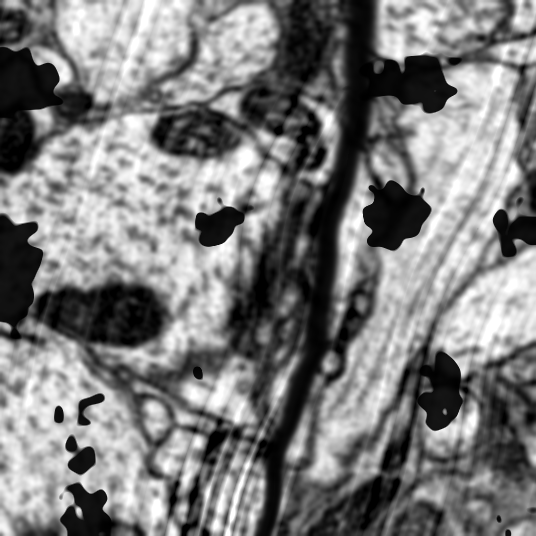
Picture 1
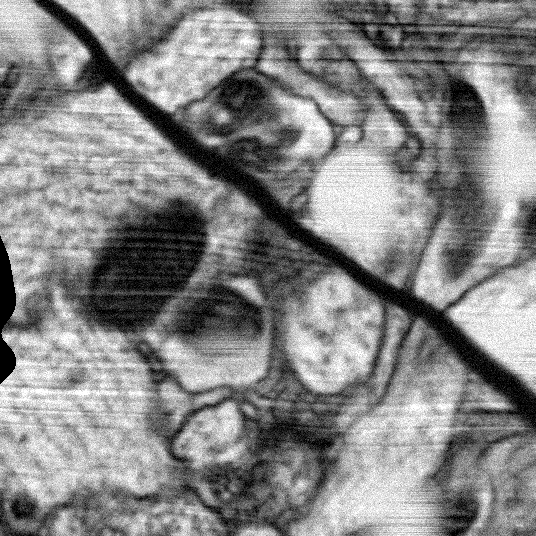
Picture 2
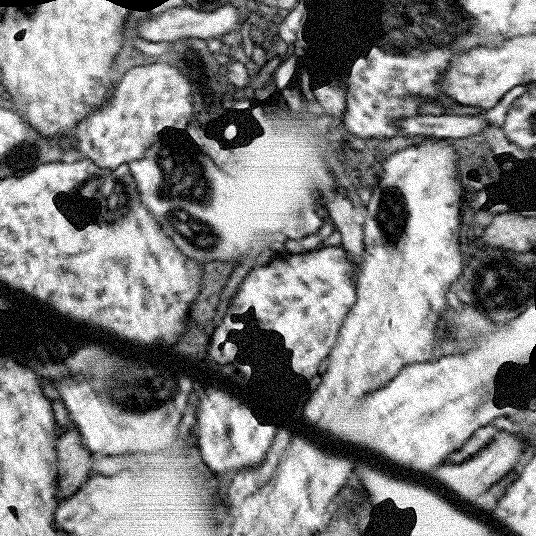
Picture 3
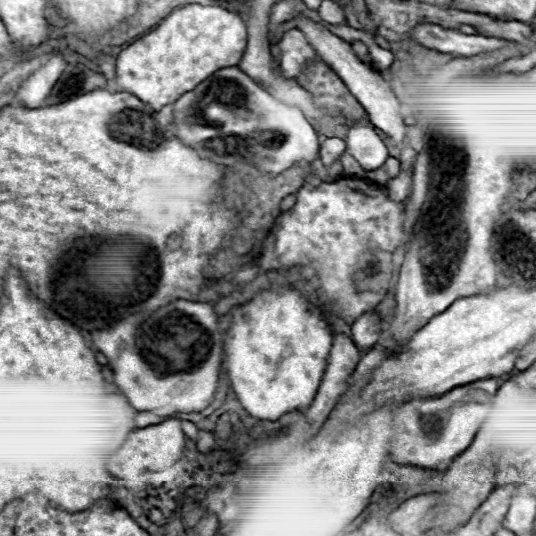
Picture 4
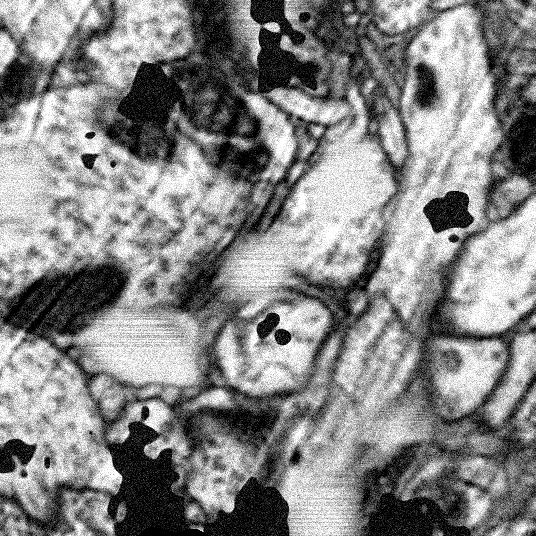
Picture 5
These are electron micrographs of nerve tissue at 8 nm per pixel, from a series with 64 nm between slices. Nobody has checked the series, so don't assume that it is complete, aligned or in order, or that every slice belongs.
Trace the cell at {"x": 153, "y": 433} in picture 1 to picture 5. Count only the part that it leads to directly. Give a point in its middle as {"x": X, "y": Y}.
{"x": 108, "y": 392}

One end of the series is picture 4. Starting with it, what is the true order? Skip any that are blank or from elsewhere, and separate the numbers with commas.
4, 2, 3, 5, 1

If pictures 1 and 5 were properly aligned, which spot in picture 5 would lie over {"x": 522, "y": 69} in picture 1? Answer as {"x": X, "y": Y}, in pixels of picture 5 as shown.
{"x": 491, "y": 3}

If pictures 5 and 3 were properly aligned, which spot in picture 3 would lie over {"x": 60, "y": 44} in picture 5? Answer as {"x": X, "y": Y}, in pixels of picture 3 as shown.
{"x": 65, "y": 126}

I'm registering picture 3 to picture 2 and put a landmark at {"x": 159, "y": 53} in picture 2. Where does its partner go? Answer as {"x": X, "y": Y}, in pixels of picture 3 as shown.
{"x": 104, "y": 110}

